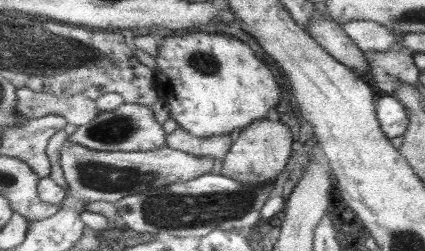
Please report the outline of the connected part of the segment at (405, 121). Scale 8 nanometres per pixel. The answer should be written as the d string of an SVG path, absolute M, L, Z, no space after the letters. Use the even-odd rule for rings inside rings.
M377 94L375 116L388 139L404 135L409 126L408 111L394 96Z

